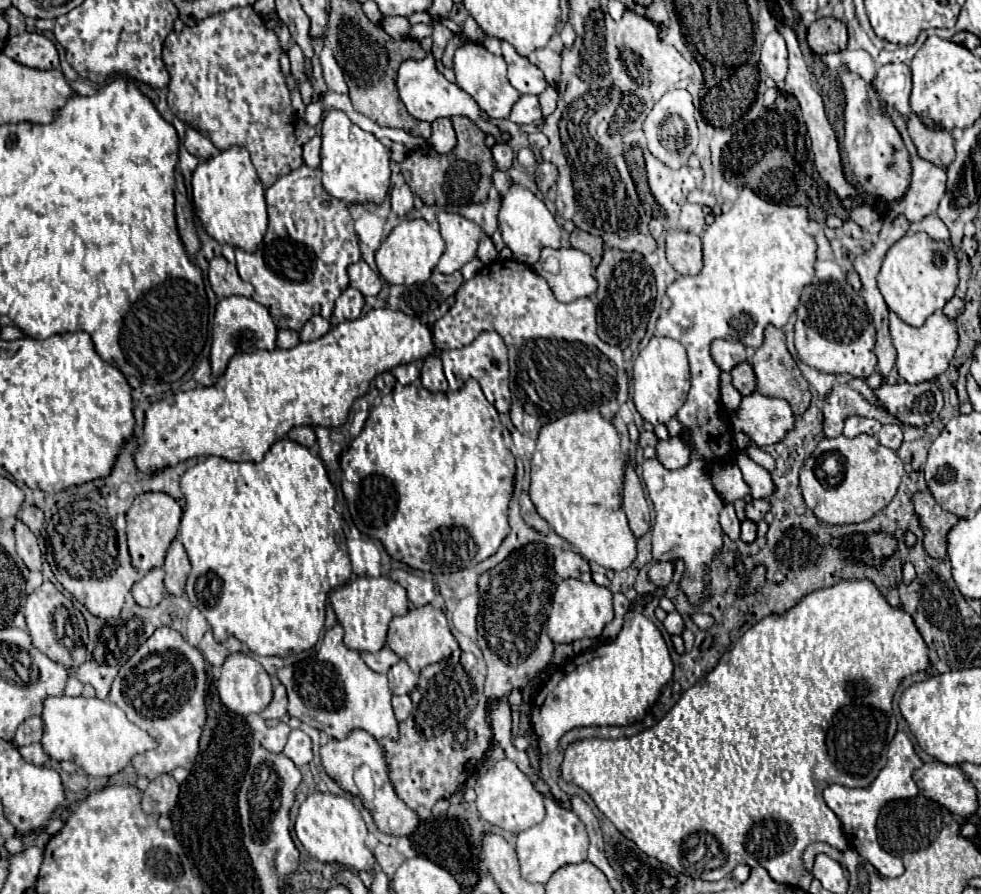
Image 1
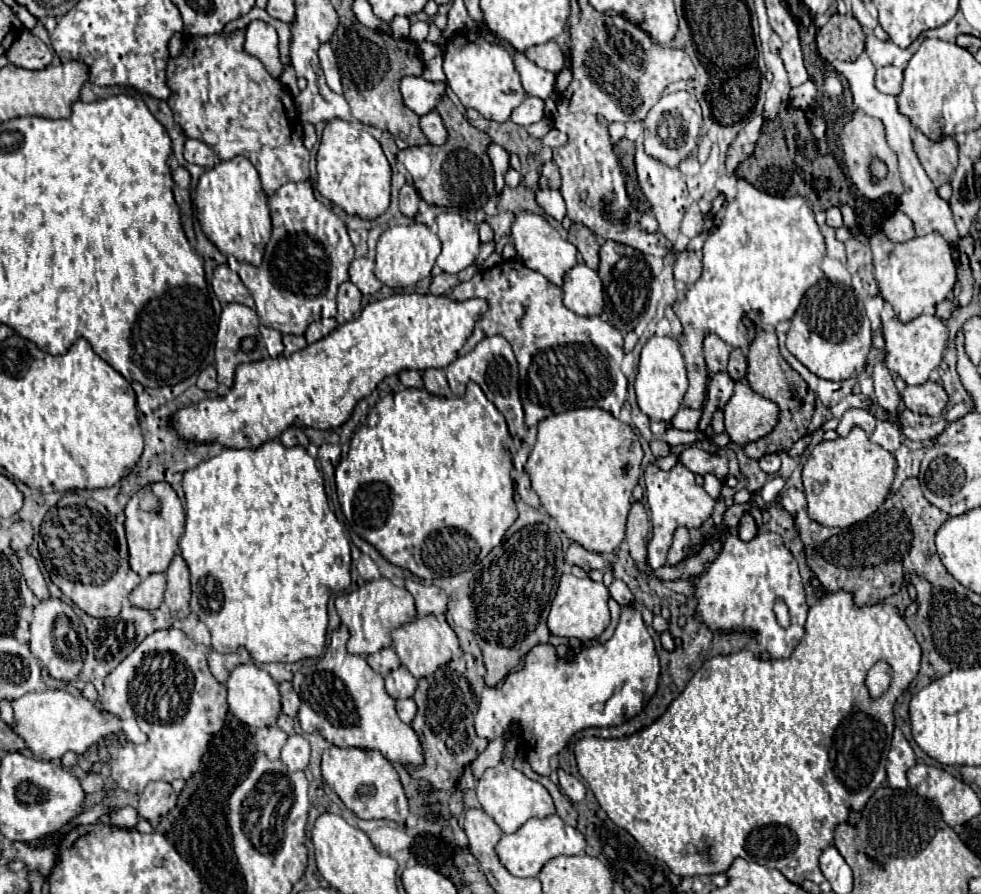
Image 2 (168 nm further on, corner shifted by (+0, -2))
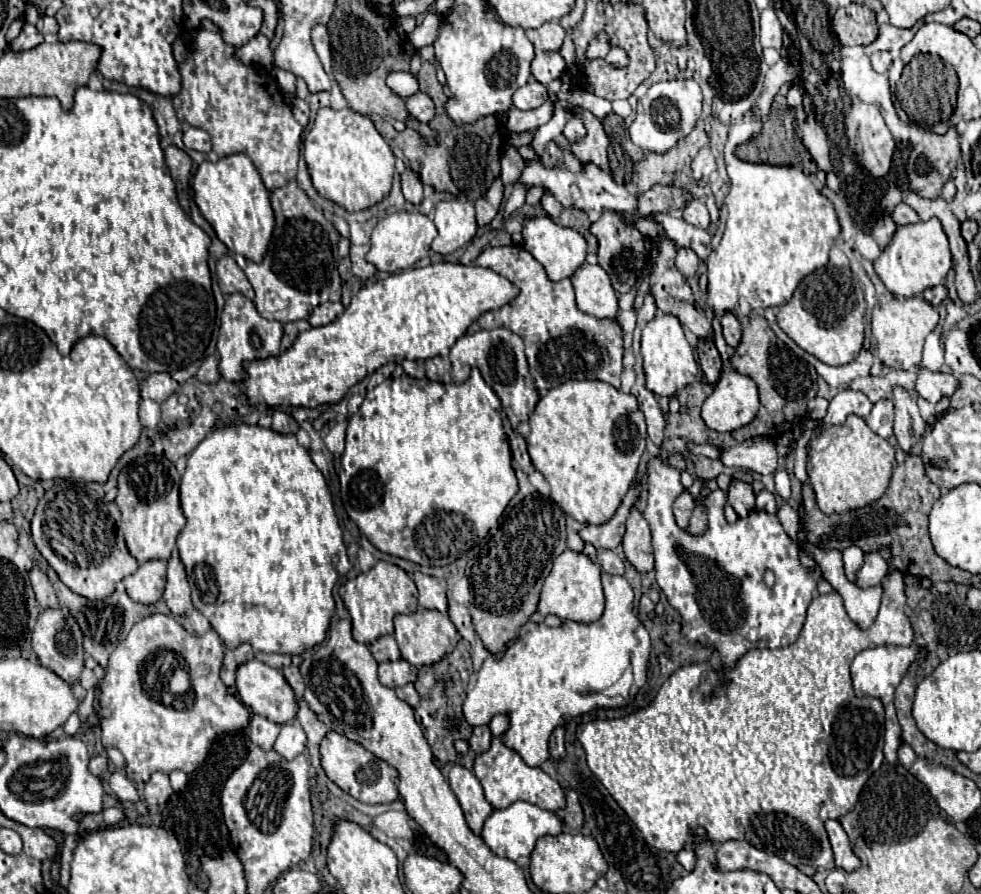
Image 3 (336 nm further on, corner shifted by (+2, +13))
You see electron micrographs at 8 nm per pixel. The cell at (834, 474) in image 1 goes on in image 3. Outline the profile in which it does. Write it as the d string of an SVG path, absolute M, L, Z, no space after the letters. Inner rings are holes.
M849 416L843 426L823 426L809 442L807 472L815 490L817 504L825 514L841 514L863 508L879 500L891 478L895 450L887 440L877 436L863 418Z

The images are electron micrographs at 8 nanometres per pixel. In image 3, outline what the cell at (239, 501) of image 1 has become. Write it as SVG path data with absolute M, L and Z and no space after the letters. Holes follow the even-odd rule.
M231 424L231 426L219 426L209 436L203 438L203 442L189 454L187 468L181 478L181 510L187 518L187 524L183 528L183 536L177 538L177 548L181 562L187 570L189 586L193 592L193 606L211 622L213 630L219 634L223 644L227 648L237 648L243 642L249 642L255 650L267 652L267 654L303 654L305 650L313 648L315 644L321 644L327 636L327 628L331 622L331 616L335 612L335 598L333 598L333 586L339 580L343 572L351 570L351 562L347 558L347 548L343 544L343 532L339 526L339 520L333 510L333 500L327 488L327 482L313 464L309 450L299 446L295 434L277 434L271 428L251 426L251 424Z

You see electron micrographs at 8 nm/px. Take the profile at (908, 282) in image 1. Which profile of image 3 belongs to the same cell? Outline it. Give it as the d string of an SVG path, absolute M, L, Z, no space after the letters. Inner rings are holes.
M933 218L927 222L899 226L891 240L891 246L885 248L877 258L875 272L891 294L911 298L921 294L925 288L943 284L951 266L953 266L953 258L951 258L947 236L941 228L941 222Z

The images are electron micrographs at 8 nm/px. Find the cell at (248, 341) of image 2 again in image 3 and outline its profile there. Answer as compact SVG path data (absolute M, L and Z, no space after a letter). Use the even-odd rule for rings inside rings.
M231 294L227 298L227 302L225 302L225 308L223 308L219 342L217 342L221 376L225 380L231 380L231 382L243 382L247 378L247 374L243 370L243 362L277 356L279 354L281 336L283 336L281 322L267 320L267 318L259 316L255 304L249 298L241 296L241 294Z

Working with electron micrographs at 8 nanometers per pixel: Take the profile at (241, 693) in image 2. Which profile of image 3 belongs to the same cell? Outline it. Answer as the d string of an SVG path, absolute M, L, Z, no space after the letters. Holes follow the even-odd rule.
M249 660L243 666L239 666L237 670L237 694L241 698L241 702L255 714L265 716L267 720L275 722L275 724L285 724L291 722L299 710L297 706L297 698L293 688L287 684L287 680L283 678L283 674L259 660Z

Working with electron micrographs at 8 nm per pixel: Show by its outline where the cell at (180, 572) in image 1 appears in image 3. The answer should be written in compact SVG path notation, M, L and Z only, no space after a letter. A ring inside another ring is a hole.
M175 552L167 564L167 586L165 586L165 602L173 616L191 616L195 610L191 604L191 588L185 576L185 568Z

